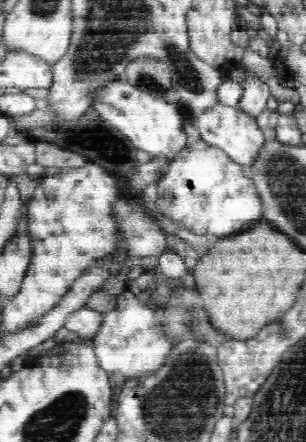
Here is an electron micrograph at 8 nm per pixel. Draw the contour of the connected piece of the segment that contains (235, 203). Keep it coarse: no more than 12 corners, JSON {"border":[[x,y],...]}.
{"border":[[205,140],[158,183],[157,215],[213,239],[261,220],[247,164]]}

